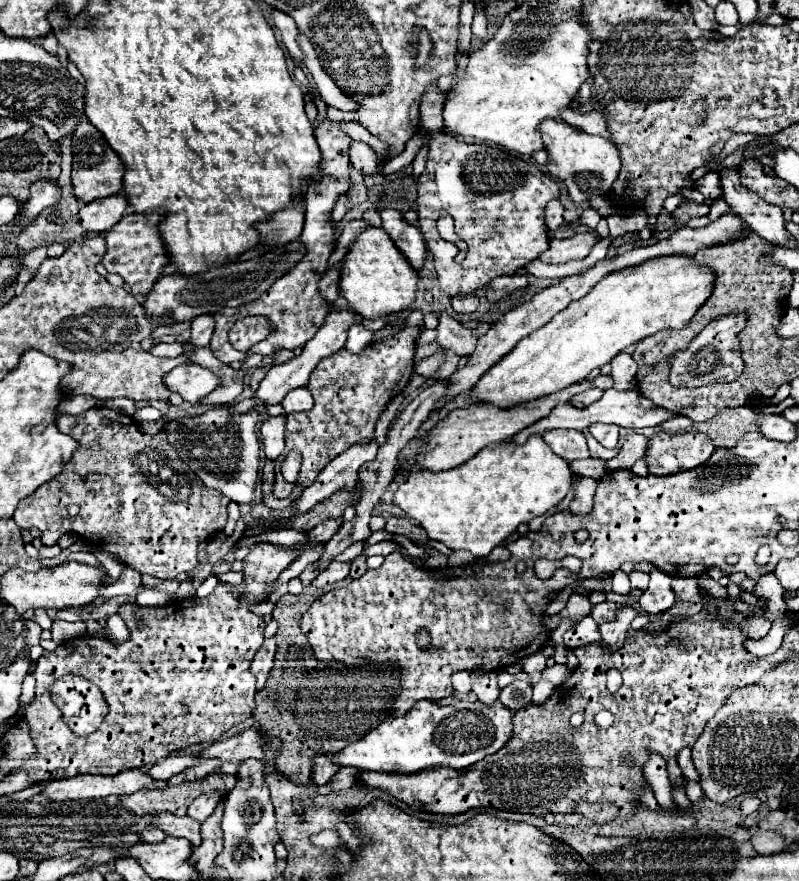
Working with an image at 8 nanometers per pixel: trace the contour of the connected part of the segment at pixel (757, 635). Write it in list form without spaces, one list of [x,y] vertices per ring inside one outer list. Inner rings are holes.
[[[750,615],[750,619],[746,621],[746,635],[750,639],[762,639],[768,631],[770,631],[772,621],[768,621],[762,615]]]

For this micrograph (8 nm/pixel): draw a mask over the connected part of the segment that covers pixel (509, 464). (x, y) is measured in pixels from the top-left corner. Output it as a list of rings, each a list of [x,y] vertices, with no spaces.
[[[530,435],[522,447],[484,447],[468,463],[452,471],[412,471],[394,493],[394,503],[414,519],[432,541],[440,541],[452,551],[470,551],[474,557],[486,557],[496,545],[506,541],[520,523],[528,523],[540,513],[556,507],[572,483],[572,469],[566,459],[550,451],[540,435]]]

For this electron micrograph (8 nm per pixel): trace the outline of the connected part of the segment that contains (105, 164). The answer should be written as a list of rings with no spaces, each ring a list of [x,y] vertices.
[[[86,119],[72,133],[72,151],[74,151],[72,187],[74,187],[74,195],[80,201],[90,203],[98,197],[110,197],[122,191],[122,161],[106,143],[102,133]]]

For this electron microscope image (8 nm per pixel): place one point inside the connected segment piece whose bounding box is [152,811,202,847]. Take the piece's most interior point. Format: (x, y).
(186, 827)

